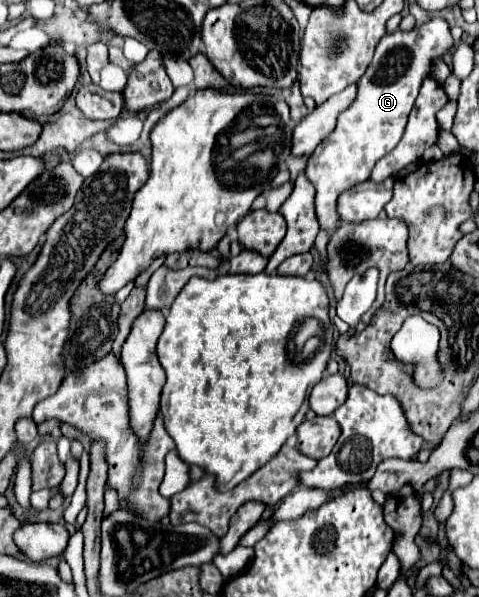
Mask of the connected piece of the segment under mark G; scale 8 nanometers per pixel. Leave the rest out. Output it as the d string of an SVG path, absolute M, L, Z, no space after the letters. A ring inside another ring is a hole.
M434 17L412 31L394 31L380 39L370 67L358 81L356 101L338 117L336 129L316 147L306 167L306 175L316 187L316 215L322 229L332 233L338 227L338 195L356 183L368 181L378 159L398 145L424 77L430 75L432 63L442 59L452 43L448 21L442 17Z

